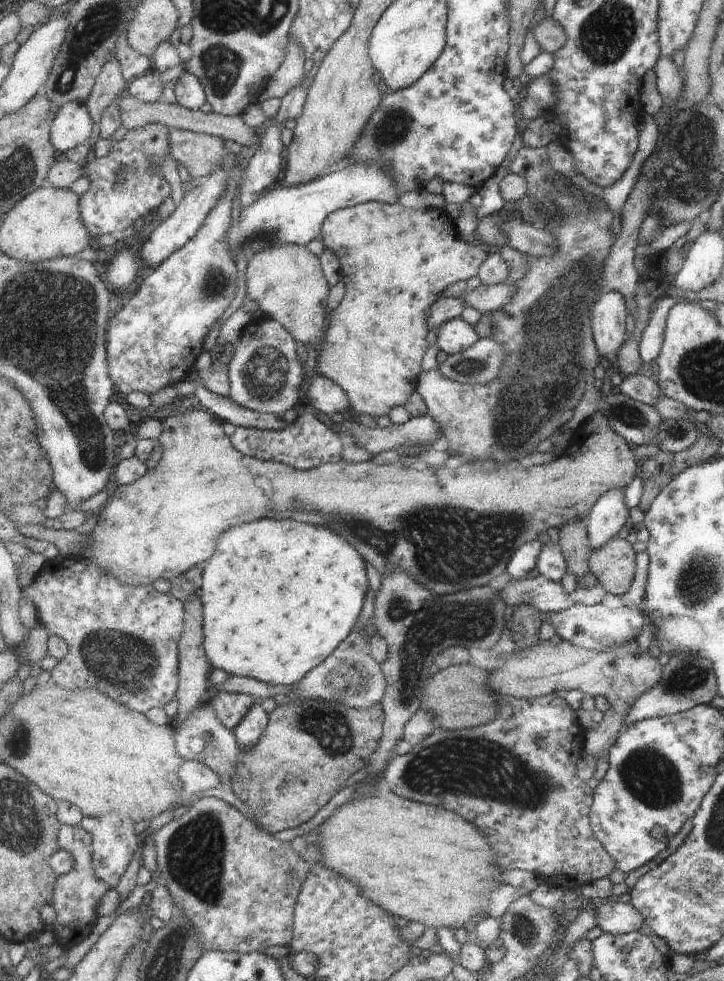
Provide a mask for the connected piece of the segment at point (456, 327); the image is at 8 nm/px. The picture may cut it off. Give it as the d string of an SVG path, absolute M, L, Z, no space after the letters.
M459 317L439 328L437 344L448 355L460 354L482 340L478 333L480 332L476 326Z

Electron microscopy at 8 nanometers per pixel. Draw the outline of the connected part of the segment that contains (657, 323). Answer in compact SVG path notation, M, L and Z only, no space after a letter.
M662 297L654 305L640 344L640 352L642 352L642 360L645 364L650 364L659 357L665 341L665 329L669 312L678 302L685 301L687 300L684 298L681 300L680 298Z

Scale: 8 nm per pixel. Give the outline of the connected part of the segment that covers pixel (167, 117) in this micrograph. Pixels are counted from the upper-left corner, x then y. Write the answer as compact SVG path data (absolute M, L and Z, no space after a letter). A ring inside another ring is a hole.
M128 93L119 100L119 103L120 108L122 108L124 131L137 130L142 128L142 126L148 126L148 124L161 123L174 129L213 135L224 140L236 142L236 144L240 144L250 154L257 151L258 146L260 146L261 141L258 140L256 130L250 128L244 122L244 118L241 117L222 116L222 114L215 113L214 111L206 114L204 110L188 110L188 108L184 108L178 102L170 104L161 100L156 103L144 103Z

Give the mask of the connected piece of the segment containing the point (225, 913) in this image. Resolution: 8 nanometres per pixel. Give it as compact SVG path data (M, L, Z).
M208 796L200 798L185 814L178 816L172 820L170 824L166 824L160 828L154 836L156 842L158 869L160 872L161 883L166 885L168 890L176 899L177 908L189 919L194 928L200 934L202 940L202 950L205 953L213 949L220 952L240 952L240 954L252 954L253 952L261 952L268 946L290 947L295 940L295 913L298 906L298 900L302 895L302 890L312 873L316 862L310 862L306 856L298 854L298 850L294 848L293 842L282 842L278 838L274 838L274 834L264 830L260 830L257 823L252 822L248 816L245 816L238 808L232 806L230 802L216 796Z

